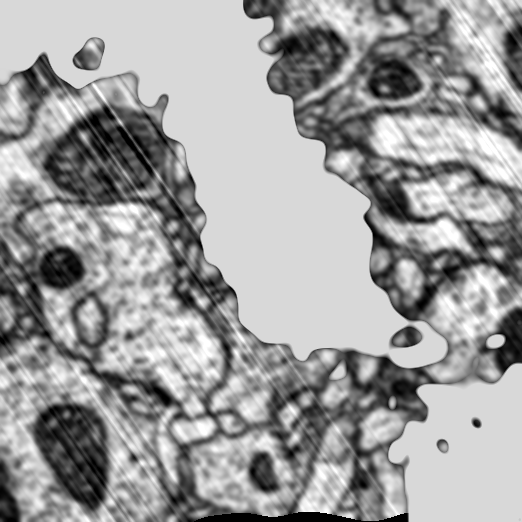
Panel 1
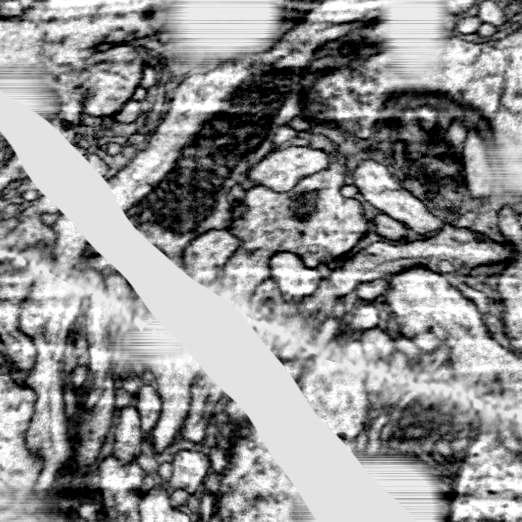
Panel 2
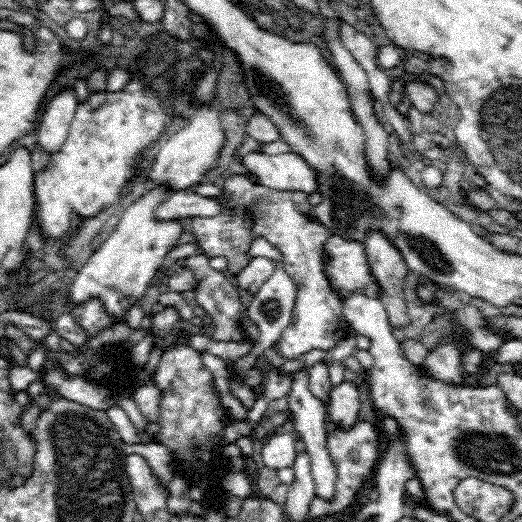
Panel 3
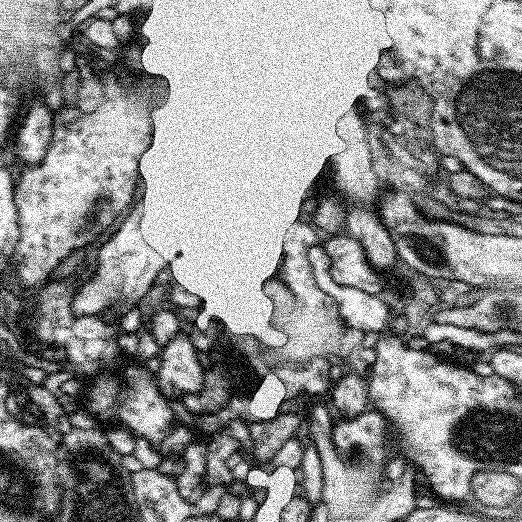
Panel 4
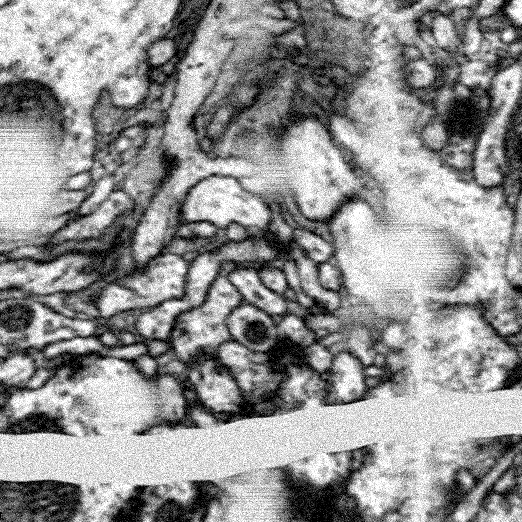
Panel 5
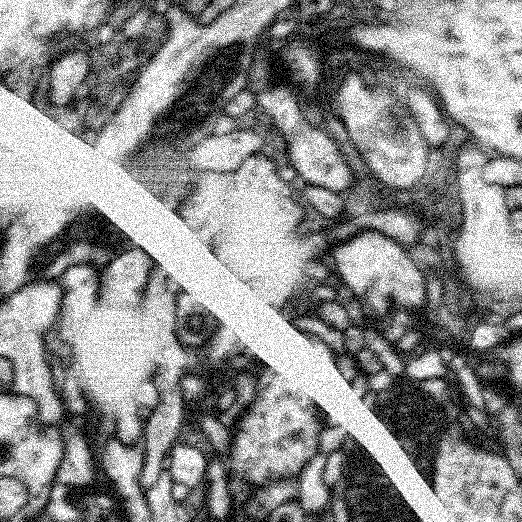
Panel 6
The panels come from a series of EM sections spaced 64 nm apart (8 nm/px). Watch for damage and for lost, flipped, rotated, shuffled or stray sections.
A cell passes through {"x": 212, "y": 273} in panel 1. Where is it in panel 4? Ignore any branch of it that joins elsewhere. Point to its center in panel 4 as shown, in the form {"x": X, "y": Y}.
{"x": 180, "y": 374}

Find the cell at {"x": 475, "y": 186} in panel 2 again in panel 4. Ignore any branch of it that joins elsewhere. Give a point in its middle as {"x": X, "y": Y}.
{"x": 35, "y": 135}

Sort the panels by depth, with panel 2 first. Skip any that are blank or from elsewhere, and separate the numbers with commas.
2, 6, 3, 4, 5, 1

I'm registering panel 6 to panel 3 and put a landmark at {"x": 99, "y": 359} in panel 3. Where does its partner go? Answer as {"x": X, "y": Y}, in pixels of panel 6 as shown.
{"x": 388, "y": 345}

